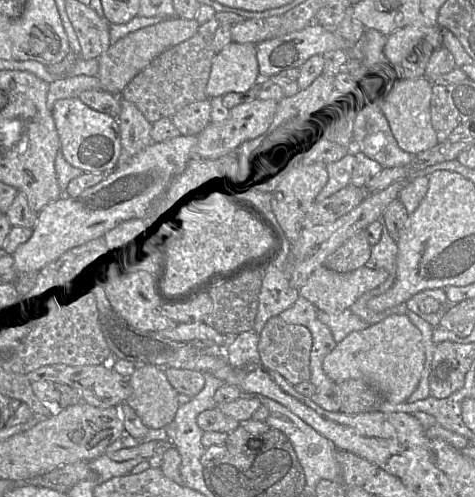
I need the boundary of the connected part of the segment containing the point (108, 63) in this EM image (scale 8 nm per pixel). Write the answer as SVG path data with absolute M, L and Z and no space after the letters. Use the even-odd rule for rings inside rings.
M168 18L157 24L131 32L114 44L111 44L98 58L99 69L97 77L102 84L102 90L120 96L129 82L156 57L167 49L191 38L195 35L199 26L196 19Z

